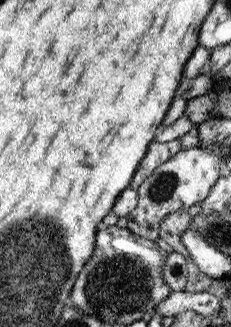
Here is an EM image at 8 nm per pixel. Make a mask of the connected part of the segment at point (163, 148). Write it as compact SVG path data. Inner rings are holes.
M171 140L163 143L151 141L148 149L145 158L141 160L141 164L139 164L131 179L130 187L133 189L137 189L148 176L151 176L151 173L181 151L181 140Z

